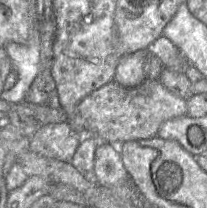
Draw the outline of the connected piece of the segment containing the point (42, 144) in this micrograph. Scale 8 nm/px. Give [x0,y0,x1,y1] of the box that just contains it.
[29,122,82,162]

